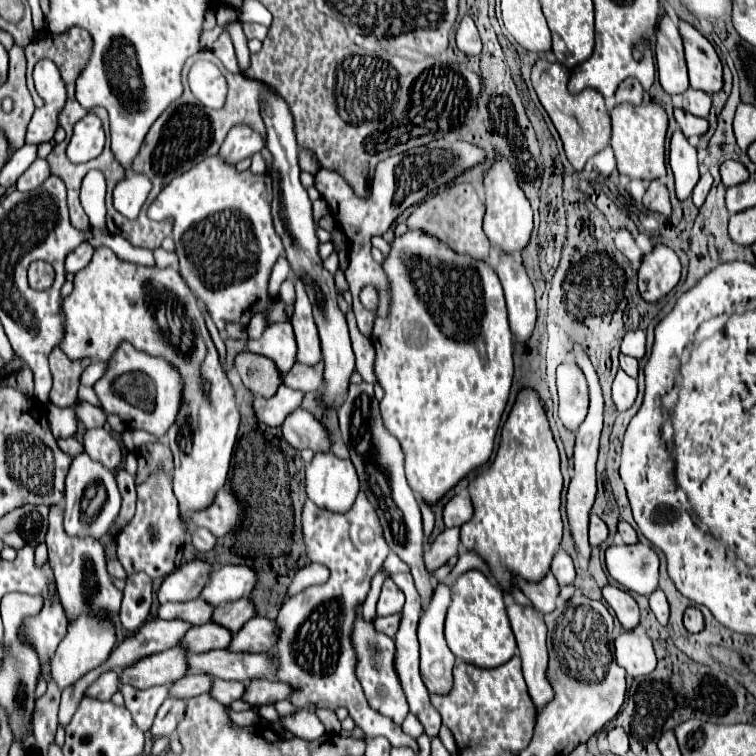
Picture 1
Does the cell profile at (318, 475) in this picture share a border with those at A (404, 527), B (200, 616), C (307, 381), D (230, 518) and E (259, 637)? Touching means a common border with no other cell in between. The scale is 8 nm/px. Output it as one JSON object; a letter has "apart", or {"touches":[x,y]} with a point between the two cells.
{"A":{"touches":[355,471]},"B":"apart","C":"apart","D":"apart","E":"apart"}

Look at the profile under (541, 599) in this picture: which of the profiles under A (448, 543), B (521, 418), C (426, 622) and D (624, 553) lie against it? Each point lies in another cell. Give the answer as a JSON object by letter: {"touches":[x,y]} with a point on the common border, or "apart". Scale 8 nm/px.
{"A":"apart","B":{"touches":[530,581]},"C":"apart","D":"apart"}

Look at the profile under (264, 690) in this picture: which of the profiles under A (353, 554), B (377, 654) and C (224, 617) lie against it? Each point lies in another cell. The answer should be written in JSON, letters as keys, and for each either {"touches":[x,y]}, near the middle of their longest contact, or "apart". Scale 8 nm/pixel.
{"A":{"touches":[285,683]},"B":"apart","C":"apart"}

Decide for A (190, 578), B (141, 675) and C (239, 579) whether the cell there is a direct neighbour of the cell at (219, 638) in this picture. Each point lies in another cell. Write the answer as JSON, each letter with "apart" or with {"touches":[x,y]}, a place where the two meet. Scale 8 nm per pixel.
{"A":"apart","B":{"touches":[183,648]},"C":"apart"}

